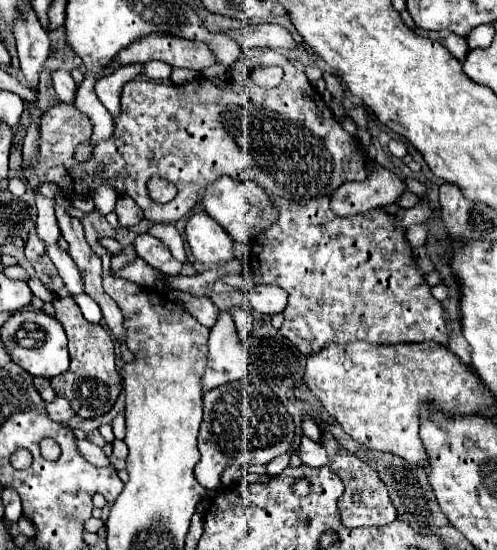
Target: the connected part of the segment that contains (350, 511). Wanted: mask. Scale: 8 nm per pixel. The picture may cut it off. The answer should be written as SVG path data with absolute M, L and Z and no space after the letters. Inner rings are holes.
M323 433L321 439L323 439L323 447L327 449L327 455L329 455L329 467L341 477L341 481L345 485L345 493L337 503L343 525L347 525L347 527L379 527L379 525L389 525L391 521L395 521L395 517L397 517L395 505L389 499L387 487L379 479L377 471L371 469L357 455L343 449L331 433Z

